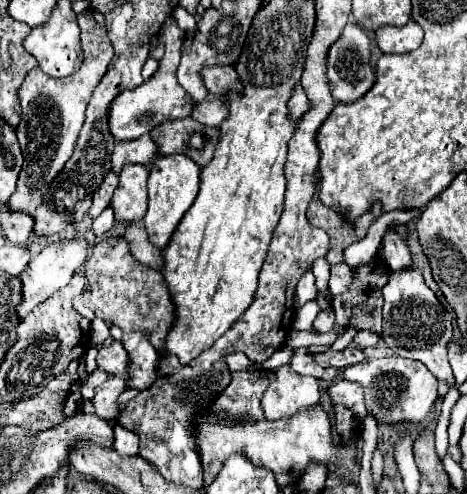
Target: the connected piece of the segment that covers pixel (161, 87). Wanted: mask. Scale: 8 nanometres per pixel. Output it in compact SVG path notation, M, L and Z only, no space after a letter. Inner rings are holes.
M168 16L168 22L164 22L160 38L164 42L165 53L164 58L160 60L160 68L158 72L144 82L140 88L134 90L126 90L124 94L118 94L112 100L110 106L110 130L114 140L124 142L124 140L134 140L146 132L152 132L152 128L156 128L160 122L164 120L174 120L174 118L186 118L186 114L190 114L192 108L192 100L186 94L186 90L182 90L182 86L178 84L176 71L181 60L181 46L185 38L185 33L180 30L180 26L176 24L174 16Z

